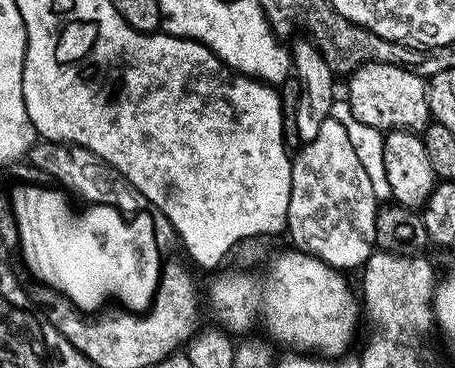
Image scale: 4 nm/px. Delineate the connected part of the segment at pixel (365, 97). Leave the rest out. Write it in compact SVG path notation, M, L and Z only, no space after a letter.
M363 64L353 73L350 73L345 99L351 107L353 118L357 122L365 122L365 126L373 126L380 130L404 128L407 132L422 133L428 124L432 123L432 115L427 101L428 81L411 73L407 66L402 64Z

